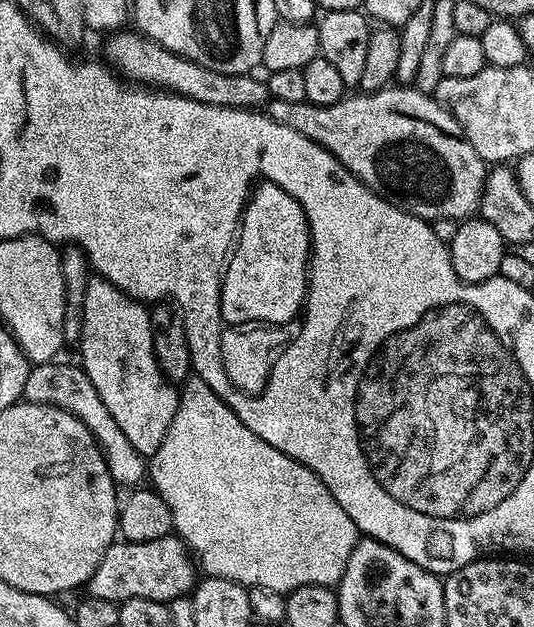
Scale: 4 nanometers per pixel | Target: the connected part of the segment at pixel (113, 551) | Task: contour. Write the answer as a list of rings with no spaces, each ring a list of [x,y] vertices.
[[[168,533],[151,541],[113,542],[107,549],[107,553],[103,553],[103,561],[99,561],[95,573],[89,578],[87,591],[88,594],[95,597],[107,597],[107,601],[115,601],[118,605],[126,603],[129,599],[135,597],[143,597],[167,605],[172,599],[188,596],[198,579],[199,571],[195,566],[195,560],[189,548],[176,534]]]

